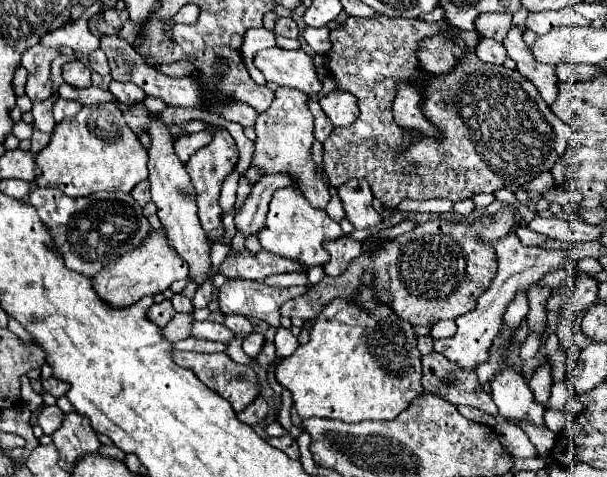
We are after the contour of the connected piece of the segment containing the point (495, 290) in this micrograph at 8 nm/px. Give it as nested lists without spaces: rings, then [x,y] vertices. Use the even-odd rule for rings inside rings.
[[[510,232],[504,240],[496,242],[494,250],[498,254],[498,274],[494,276],[490,288],[480,296],[478,306],[472,312],[456,318],[458,332],[452,338],[434,342],[434,350],[440,352],[444,358],[454,362],[462,370],[476,370],[480,364],[488,362],[488,358],[490,358],[488,350],[500,330],[502,314],[504,314],[506,306],[512,302],[514,294],[522,288],[530,288],[536,280],[540,280],[540,276],[550,272],[550,268],[562,268],[564,256],[566,256],[564,250],[544,250],[544,248],[522,246],[516,232]]]

